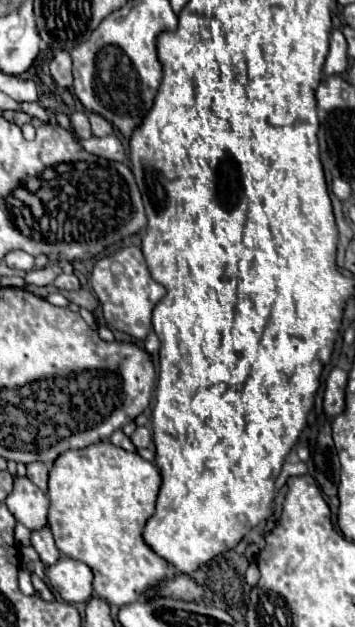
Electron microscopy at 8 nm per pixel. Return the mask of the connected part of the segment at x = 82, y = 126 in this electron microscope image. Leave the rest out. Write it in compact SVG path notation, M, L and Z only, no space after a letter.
M74 111L72 117L72 127L74 127L74 133L78 139L90 139L92 137L92 131L90 131L90 123L88 123L88 115L84 111Z

